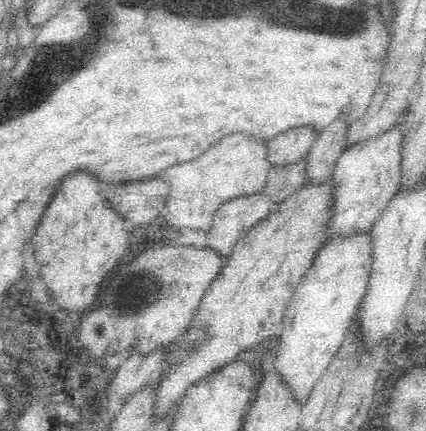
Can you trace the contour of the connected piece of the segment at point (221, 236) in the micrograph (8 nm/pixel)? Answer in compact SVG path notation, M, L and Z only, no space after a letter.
M265 194L233 196L217 207L211 228L207 231L207 244L227 258L245 232L261 218L265 218L274 204Z

